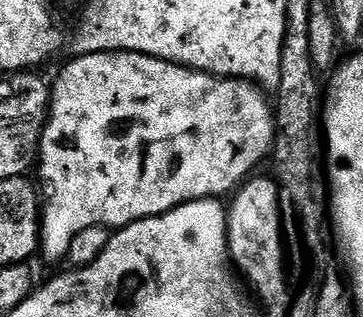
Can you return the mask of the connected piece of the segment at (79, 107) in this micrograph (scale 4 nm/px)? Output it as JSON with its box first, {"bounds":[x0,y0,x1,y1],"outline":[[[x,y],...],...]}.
{"bounds":[37,50,277,260],"outline":[[[95,50],[82,54],[72,63],[65,64],[63,72],[53,79],[51,114],[39,142],[37,172],[39,171],[40,176],[38,175],[38,178],[40,180],[43,178],[47,182],[41,220],[41,255],[45,258],[66,260],[71,254],[73,239],[77,237],[77,233],[85,233],[85,229],[94,227],[122,229],[139,219],[164,215],[174,207],[179,207],[183,203],[192,203],[195,199],[214,199],[227,194],[230,196],[252,174],[250,171],[263,158],[267,159],[272,154],[277,134],[276,108],[270,98],[267,100],[268,92],[259,84],[249,79],[224,79],[218,75],[206,75],[203,71],[194,71],[192,67],[183,67],[180,63],[170,63],[136,51]]]}

